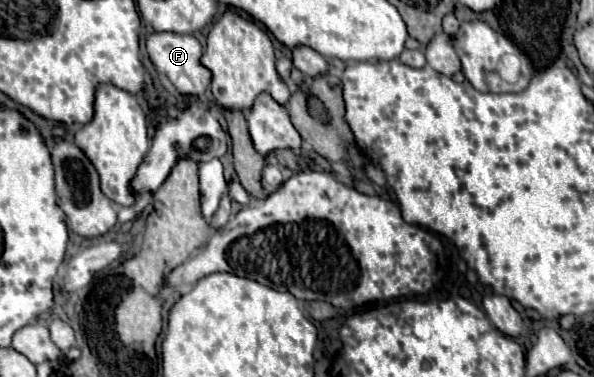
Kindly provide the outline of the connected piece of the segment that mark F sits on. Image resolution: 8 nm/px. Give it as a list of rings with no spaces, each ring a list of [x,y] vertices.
[[[153,33],[147,39],[147,53],[159,73],[165,73],[169,81],[185,95],[201,95],[209,87],[211,73],[199,63],[201,45],[193,35],[175,35],[175,33]]]

